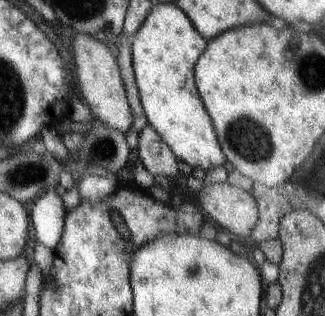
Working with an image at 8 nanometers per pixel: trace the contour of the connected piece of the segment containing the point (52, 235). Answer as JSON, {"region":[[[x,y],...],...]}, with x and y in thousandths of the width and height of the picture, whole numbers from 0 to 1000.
{"region":[[[178,582],[135,611],[102,652],[95,687],[120,766],[163,788],[191,772],[203,734],[209,668],[194,620],[178,614]]]}

